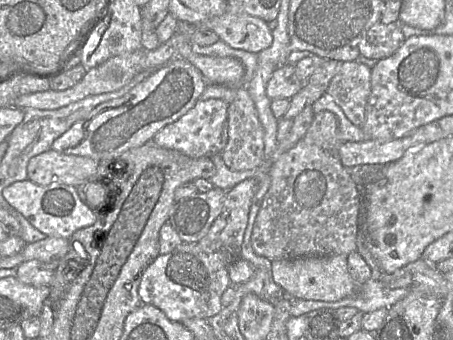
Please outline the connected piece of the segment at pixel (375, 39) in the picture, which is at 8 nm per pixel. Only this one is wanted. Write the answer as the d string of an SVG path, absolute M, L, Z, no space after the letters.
M376 23L360 42L360 57L382 60L392 56L405 41L399 23Z

